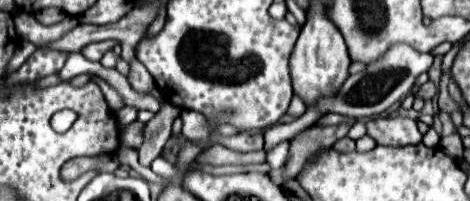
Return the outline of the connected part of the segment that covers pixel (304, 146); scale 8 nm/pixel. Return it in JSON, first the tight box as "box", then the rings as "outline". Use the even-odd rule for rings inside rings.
{"box":[284,119,356,179],"outline":[[[349,119],[347,122],[332,127],[322,127],[322,125],[312,125],[300,135],[290,139],[290,149],[288,149],[288,159],[284,163],[284,175],[288,179],[294,179],[296,173],[302,169],[304,161],[320,151],[320,149],[330,149],[338,139],[342,139],[349,129],[356,122],[355,119]]]}

